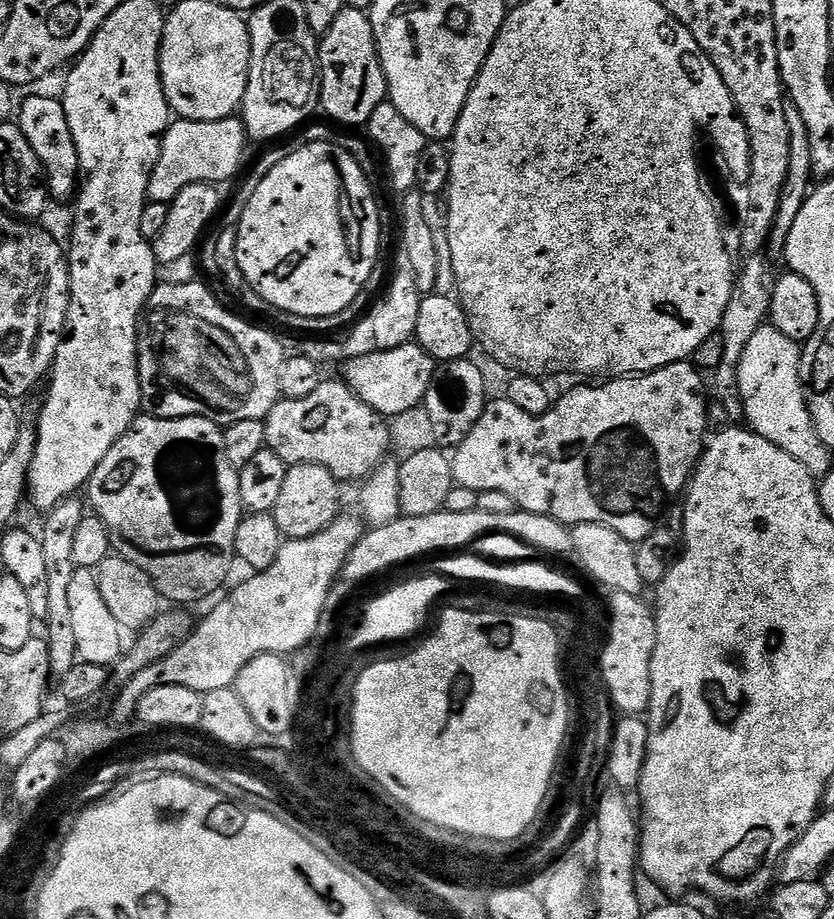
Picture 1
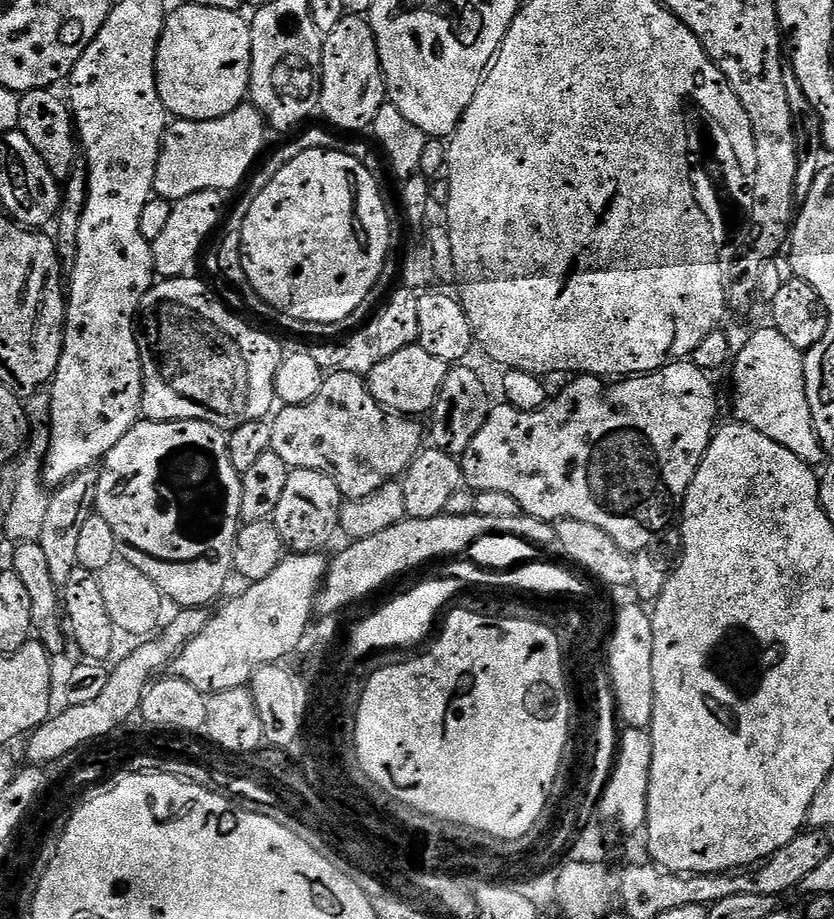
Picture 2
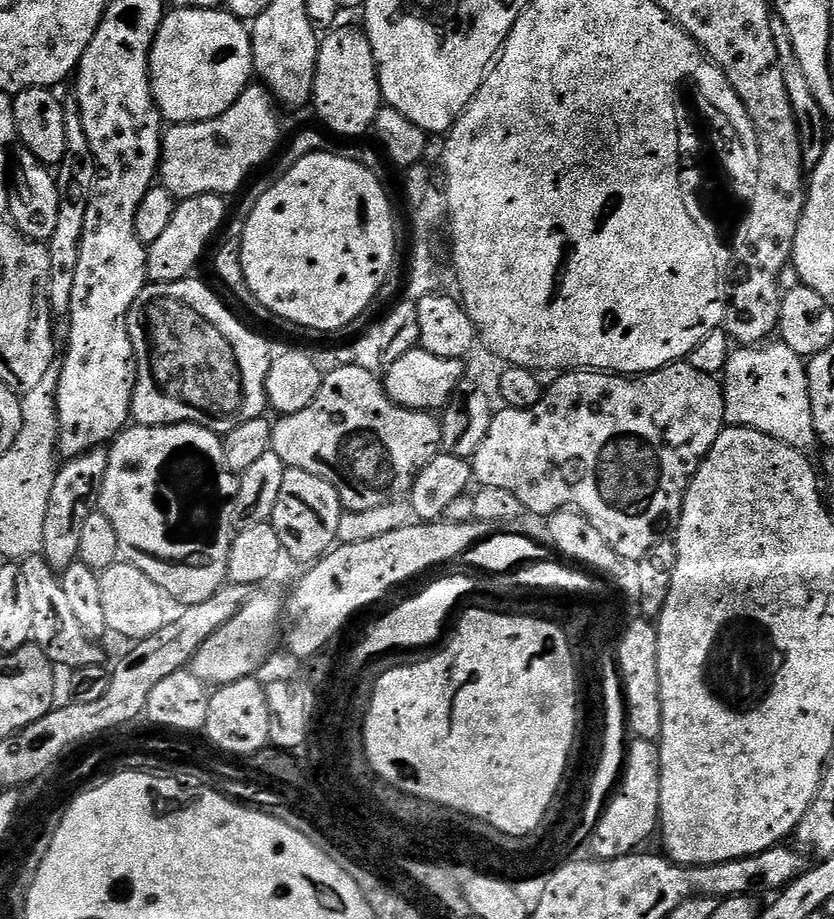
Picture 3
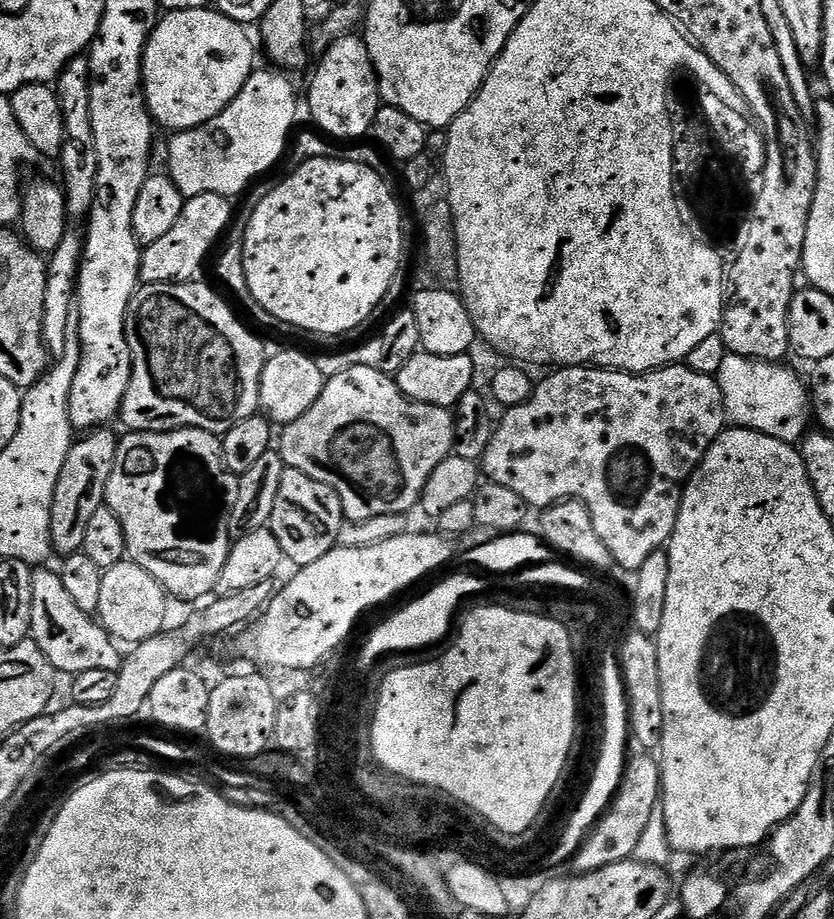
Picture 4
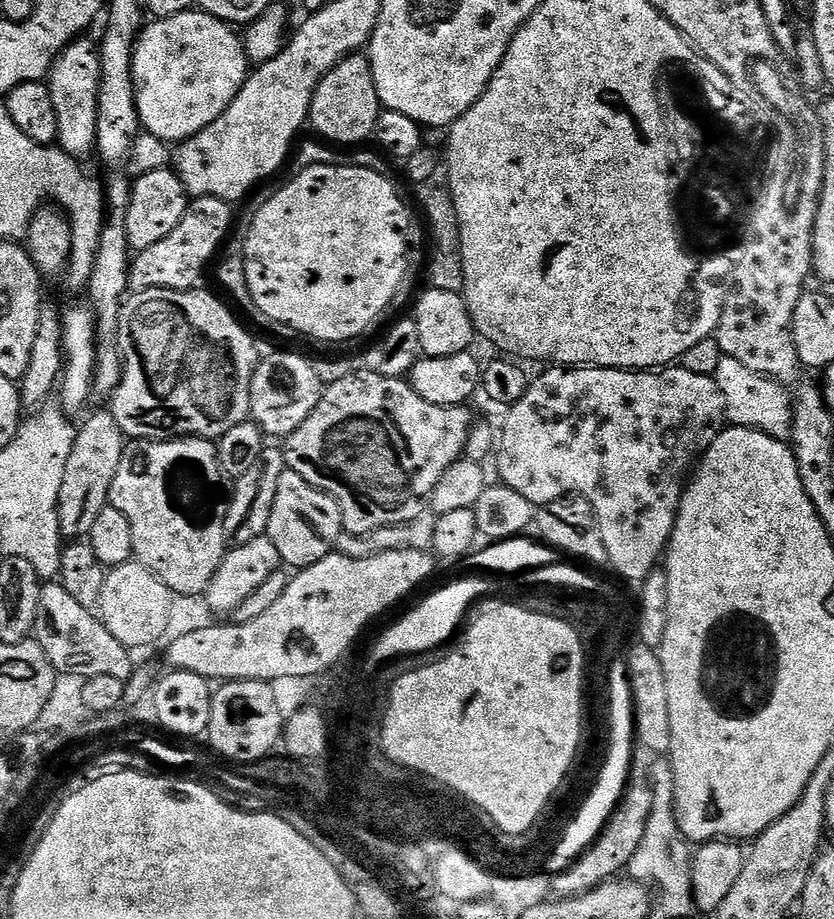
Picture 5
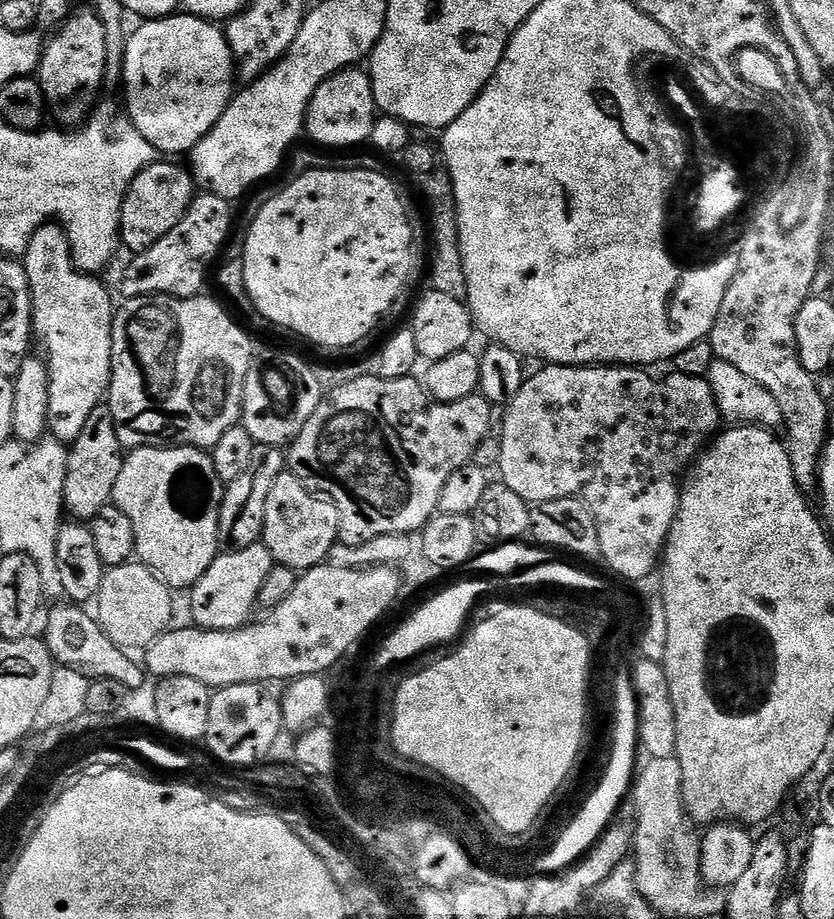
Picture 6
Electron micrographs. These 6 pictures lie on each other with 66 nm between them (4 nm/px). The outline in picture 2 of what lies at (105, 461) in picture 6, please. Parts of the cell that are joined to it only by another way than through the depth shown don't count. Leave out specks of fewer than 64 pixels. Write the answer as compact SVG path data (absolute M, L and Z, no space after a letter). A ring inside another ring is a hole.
M95 467L87 468L85 472L80 472L65 484L59 485L49 495L46 519L42 522L42 534L38 543L50 561L50 575L58 586L70 582L70 574L74 574L78 567L78 537L86 518L94 515L99 477L99 471Z

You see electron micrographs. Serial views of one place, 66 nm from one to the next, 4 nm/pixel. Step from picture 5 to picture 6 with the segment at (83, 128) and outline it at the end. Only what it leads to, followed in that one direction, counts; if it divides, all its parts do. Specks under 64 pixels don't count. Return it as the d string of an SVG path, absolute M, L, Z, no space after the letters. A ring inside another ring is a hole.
M83 6L77 7L57 28L60 29L41 51L38 79L51 119L53 116L60 123L57 125L72 130L92 115L101 99L100 87L108 72L108 32L99 14Z

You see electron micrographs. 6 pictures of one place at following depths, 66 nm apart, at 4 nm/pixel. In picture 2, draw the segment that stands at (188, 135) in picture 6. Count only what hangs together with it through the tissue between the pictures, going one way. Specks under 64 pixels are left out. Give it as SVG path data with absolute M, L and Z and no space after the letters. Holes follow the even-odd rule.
M184 2L177 12L167 13L156 51L156 81L164 108L182 120L213 120L230 114L245 103L251 82L251 30L240 12L214 10Z

